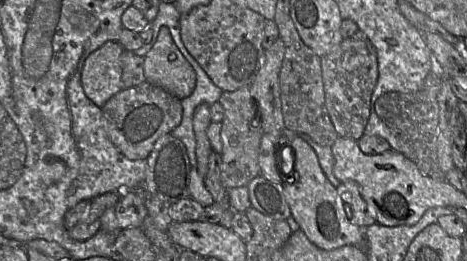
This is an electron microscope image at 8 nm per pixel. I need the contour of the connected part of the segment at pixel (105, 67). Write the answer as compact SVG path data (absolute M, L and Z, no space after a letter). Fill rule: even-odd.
M107 41L85 60L81 72L82 87L85 95L99 107L123 89L123 51L118 41Z

